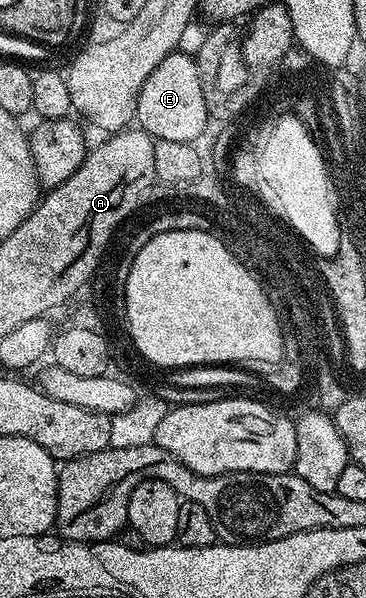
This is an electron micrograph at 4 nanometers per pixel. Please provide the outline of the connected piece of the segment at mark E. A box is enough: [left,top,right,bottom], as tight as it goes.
[135,51,209,143]

